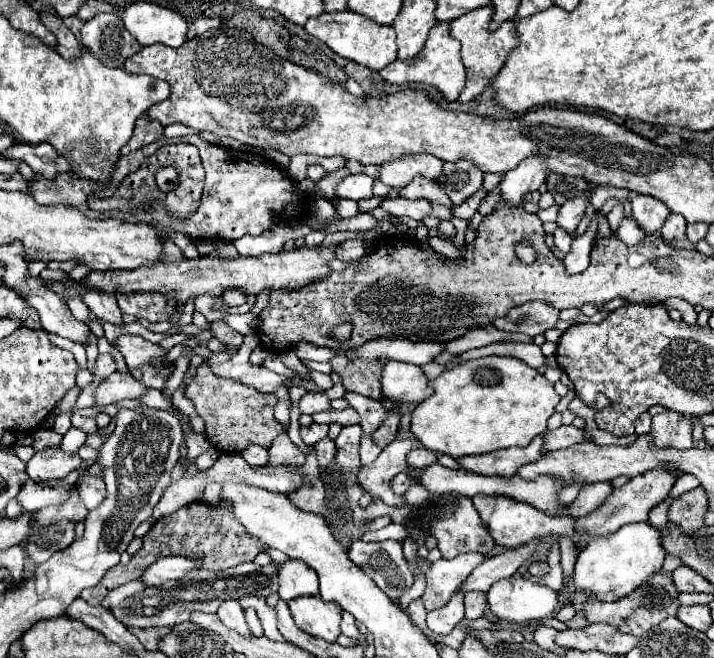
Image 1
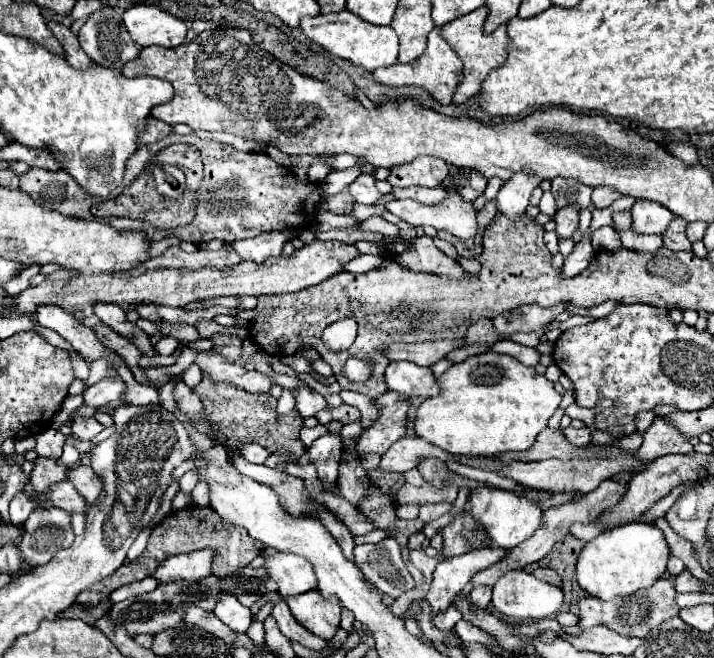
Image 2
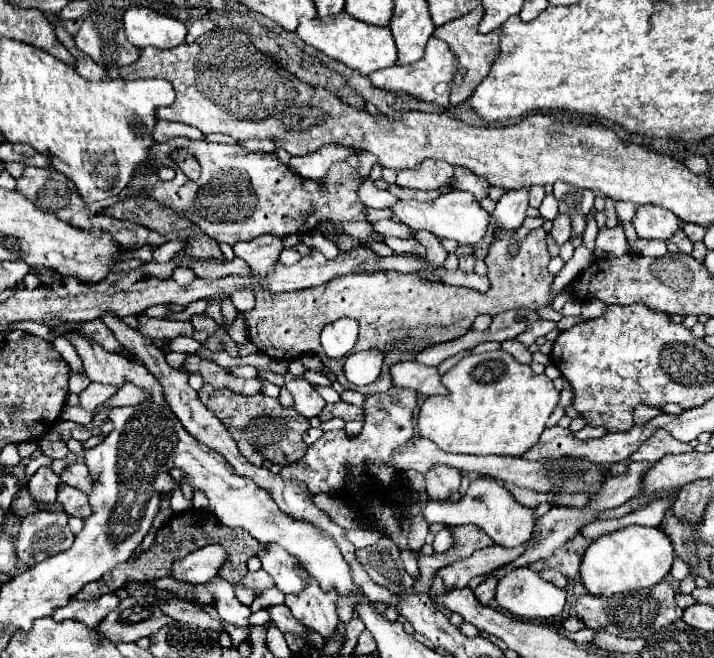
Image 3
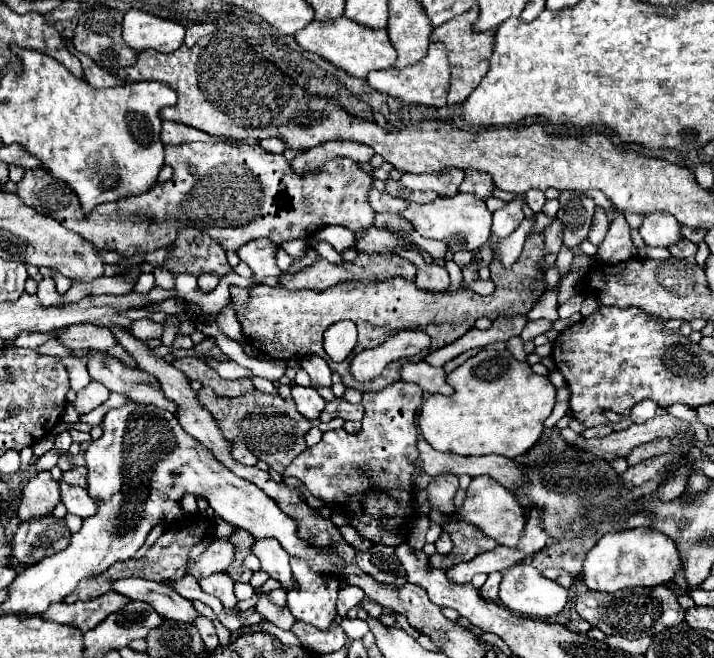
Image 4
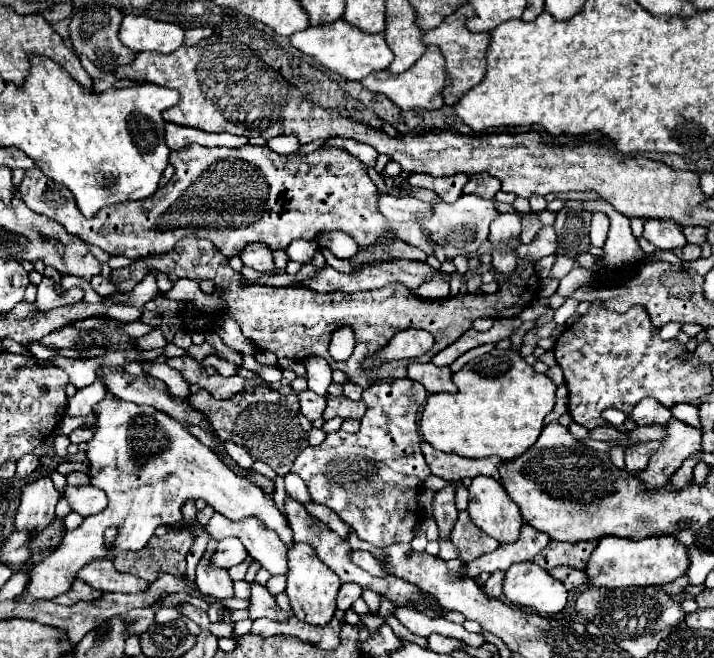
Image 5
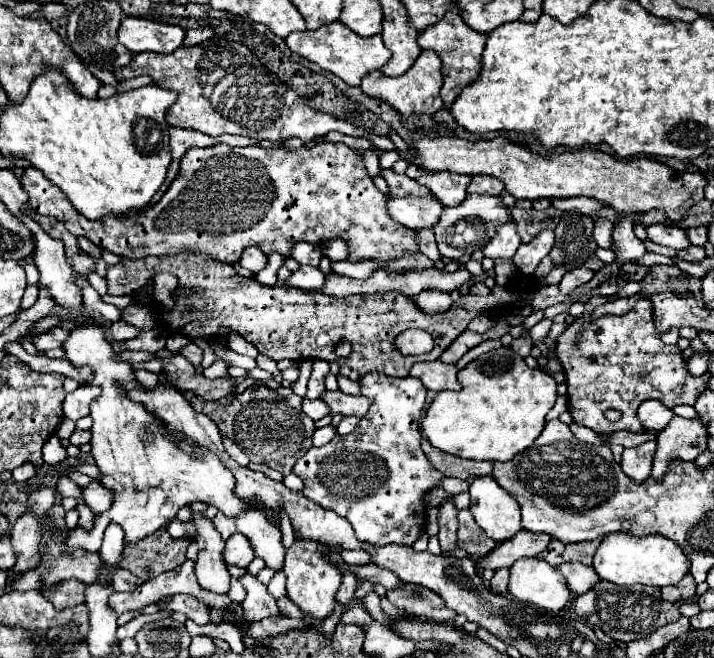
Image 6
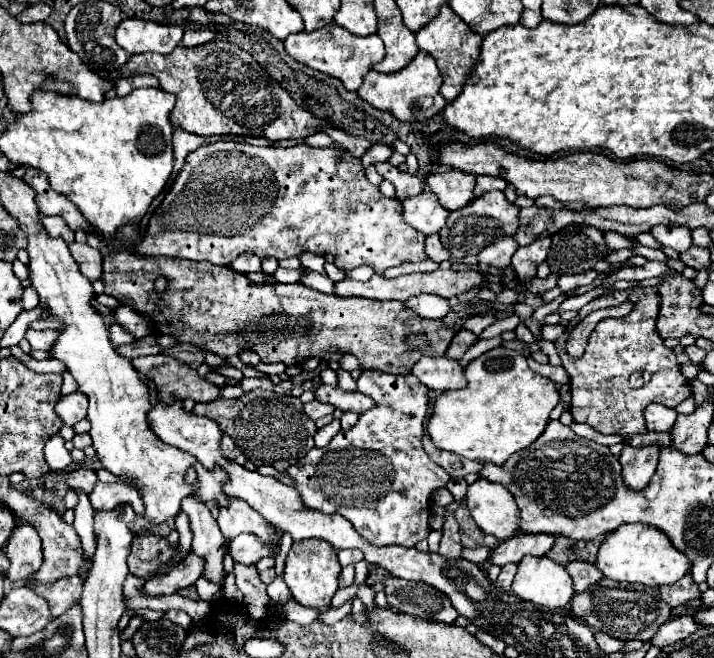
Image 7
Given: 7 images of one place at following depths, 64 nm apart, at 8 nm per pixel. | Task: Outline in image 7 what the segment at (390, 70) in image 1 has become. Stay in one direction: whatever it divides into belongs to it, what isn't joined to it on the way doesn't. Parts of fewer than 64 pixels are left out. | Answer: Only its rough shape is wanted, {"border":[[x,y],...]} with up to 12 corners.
{"border":[[426,52],[400,72],[370,70],[358,96],[400,122],[444,110]]}

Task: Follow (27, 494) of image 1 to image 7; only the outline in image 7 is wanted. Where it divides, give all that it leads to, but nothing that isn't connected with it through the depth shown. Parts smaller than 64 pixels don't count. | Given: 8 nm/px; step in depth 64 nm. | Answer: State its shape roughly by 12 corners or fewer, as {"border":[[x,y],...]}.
{"border":[[98,482],[90,496],[94,510],[128,502],[144,513],[138,491],[128,484]]}

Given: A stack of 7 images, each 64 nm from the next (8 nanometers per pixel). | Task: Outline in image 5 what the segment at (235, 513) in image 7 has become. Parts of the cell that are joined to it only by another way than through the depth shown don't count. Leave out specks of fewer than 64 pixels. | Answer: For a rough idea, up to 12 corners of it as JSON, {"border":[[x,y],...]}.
{"border":[[218,512],[206,526],[216,540],[238,536],[270,574],[286,574],[284,542],[260,520],[232,522]]}

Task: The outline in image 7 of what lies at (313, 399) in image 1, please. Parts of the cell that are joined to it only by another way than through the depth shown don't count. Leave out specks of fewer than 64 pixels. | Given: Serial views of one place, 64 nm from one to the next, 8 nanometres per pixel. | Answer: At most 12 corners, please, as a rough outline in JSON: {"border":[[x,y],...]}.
{"border":[[312,400],[304,404],[306,416],[318,420],[332,414],[332,404]]}

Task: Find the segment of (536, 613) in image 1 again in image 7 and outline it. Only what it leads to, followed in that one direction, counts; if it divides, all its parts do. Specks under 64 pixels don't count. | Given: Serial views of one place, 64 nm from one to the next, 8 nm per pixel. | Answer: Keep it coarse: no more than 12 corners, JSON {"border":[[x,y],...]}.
{"border":[[524,556],[512,592],[548,610],[576,594],[568,570],[548,556]]}

